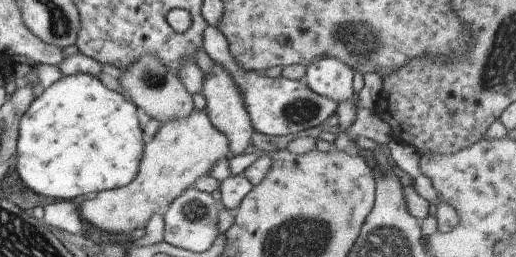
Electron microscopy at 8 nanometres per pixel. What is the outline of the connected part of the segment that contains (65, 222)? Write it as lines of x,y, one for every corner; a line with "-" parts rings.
70,200
53,201
43,207
41,221
52,230
61,230
78,235
85,233
78,209

